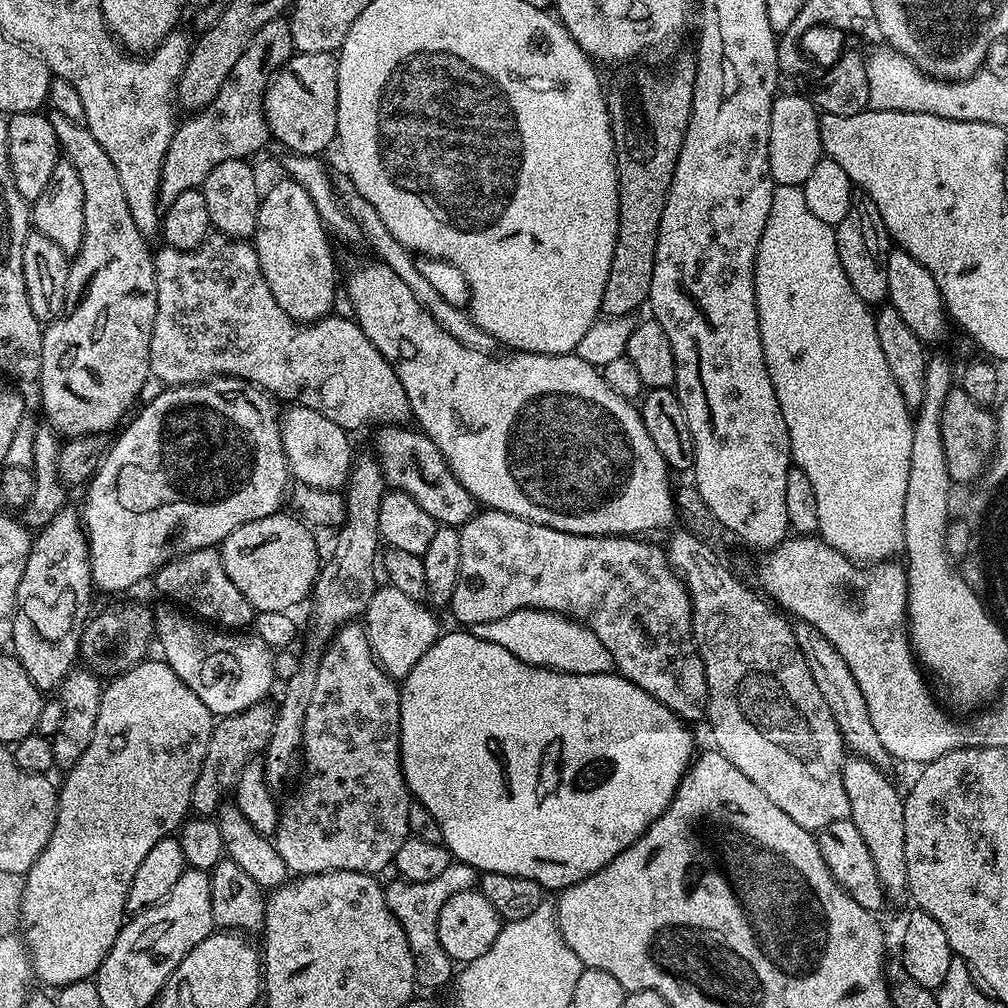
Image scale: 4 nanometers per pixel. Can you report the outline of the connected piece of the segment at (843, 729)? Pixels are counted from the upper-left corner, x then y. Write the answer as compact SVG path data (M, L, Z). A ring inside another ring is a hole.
M797 623L794 631L798 646L810 665L810 674L814 674L814 682L818 685L822 699L826 701L826 706L830 706L830 714L834 714L834 722L838 726L840 737L844 739L845 749L879 766L889 763L888 751L878 739L874 722L870 722L870 710L866 710L866 698L862 698L862 690L858 690L854 676L850 674L850 668L846 666L846 662L842 662L842 656L834 650L834 646L830 646L830 642L826 642L826 638L822 638L822 634L818 634L814 626Z

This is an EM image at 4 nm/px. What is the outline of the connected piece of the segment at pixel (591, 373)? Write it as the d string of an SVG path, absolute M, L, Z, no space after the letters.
M371 262L365 268L360 268L348 280L348 292L346 292L347 300L352 304L354 319L360 328L366 334L366 338L370 338L370 342L382 354L382 358L386 358L386 362L390 362L390 366L394 370L394 374L398 374L398 382L402 382L402 390L406 390L406 398L412 407L412 416L418 425L419 431L424 432L432 439L434 446L438 446L438 450L442 450L442 454L446 458L446 462L450 466L450 470L458 478L458 482L462 482L462 486L466 486L466 490L474 497L484 508L493 508L494 510L502 510L506 514L514 514L518 518L526 518L530 522L538 522L542 526L550 526L554 530L562 530L570 534L578 534L579 536L636 536L637 534L648 534L644 532L652 532L655 528L664 528L673 519L678 516L678 509L674 503L673 485L668 485L668 475L670 469L667 462L662 458L662 454L658 454L658 446L654 446L654 442L650 439L650 434L646 431L646 426L640 417L639 407L633 401L622 398L622 394L614 394L614 390L610 390L610 386L606 383L603 375L590 362L586 362L581 356L575 354L565 354L563 356L547 356L541 352L516 352L515 354L506 354L510 356L488 356L487 351L471 348L462 342L458 342L458 338L449 336L447 330L432 317L430 313L422 306L422 302L418 302L418 298L414 298L410 286L406 286L406 282L402 282L402 278L398 278L398 274L394 274L394 270L390 270L390 266L379 262Z

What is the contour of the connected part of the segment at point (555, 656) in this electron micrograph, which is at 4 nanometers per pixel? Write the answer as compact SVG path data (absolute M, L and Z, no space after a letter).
M523 608L494 622L471 625L470 630L486 642L494 642L494 646L510 650L514 658L533 664L535 668L552 668L555 672L570 674L602 674L611 672L614 668L606 646L598 642L598 634L594 634L579 620L570 616L560 616L557 612Z

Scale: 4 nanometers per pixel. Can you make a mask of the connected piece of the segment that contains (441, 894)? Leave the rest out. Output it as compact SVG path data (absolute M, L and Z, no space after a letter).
M453 862L436 878L429 881L410 881L396 878L396 881L385 887L384 897L402 930L406 934L406 942L410 942L410 954L414 954L414 974L416 983L423 988L440 988L451 985L454 979L454 961L446 950L442 950L442 942L438 942L438 914L442 914L442 906L454 894L471 892L477 887L478 873L468 864Z

